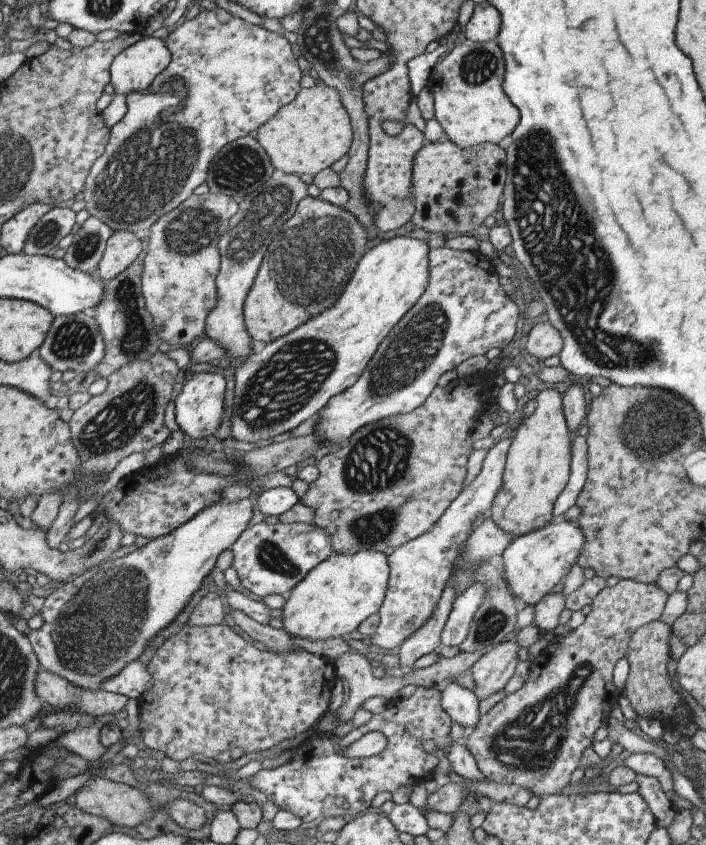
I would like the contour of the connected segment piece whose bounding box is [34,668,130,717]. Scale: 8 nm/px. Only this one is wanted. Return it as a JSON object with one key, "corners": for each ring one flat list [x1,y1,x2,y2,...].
{"corners":[[40,668,35,678,35,693,46,704,50,704,57,711,78,709,95,717,105,714,118,714,124,712,129,697,120,693,111,693,100,689,98,691,85,691,76,688,65,678]]}

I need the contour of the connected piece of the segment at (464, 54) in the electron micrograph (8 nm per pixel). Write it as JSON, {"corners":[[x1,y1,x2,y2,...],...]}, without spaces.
{"corners":[[467,38,464,43,453,43,447,49,446,58,434,65,427,87,432,91,434,97,435,118,456,146,466,149,482,143,498,145,503,138,512,134,518,124,520,114,516,106,510,102,508,95,504,94,504,74,506,74,504,56,496,40,475,43]]}

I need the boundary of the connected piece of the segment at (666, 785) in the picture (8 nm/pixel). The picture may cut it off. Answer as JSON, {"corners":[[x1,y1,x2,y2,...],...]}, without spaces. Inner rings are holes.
{"corners":[[631,753,624,756,625,766,632,768,637,775,657,778,666,796,674,804,672,798,674,798,676,792,673,772,665,765,661,758,652,753]]}

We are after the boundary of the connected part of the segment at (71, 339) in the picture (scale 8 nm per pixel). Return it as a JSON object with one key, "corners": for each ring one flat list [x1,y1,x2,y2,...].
{"corners":[[90,313,59,315,54,317,50,330,36,351,48,366,58,372,74,370,77,373,92,372,105,355,105,342,98,321]]}

